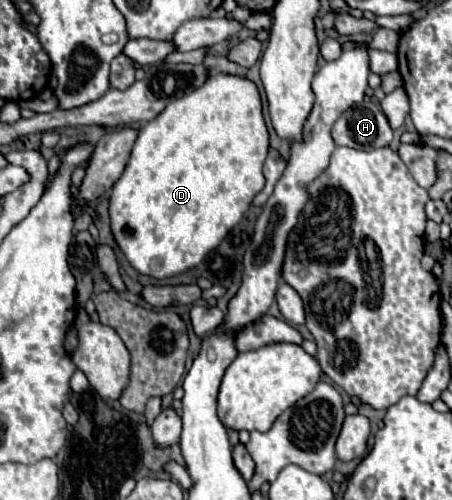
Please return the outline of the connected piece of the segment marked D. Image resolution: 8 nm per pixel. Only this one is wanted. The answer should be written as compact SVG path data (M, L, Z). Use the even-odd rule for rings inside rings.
M212 74L204 86L196 88L190 94L184 94L180 100L172 100L162 114L158 114L154 120L146 122L140 128L140 134L136 138L136 144L132 148L130 154L130 162L124 170L124 174L120 176L120 180L112 186L110 192L110 202L108 202L108 214L110 214L110 230L112 236L118 244L118 248L122 250L124 258L130 262L130 266L144 276L152 276L156 280L164 280L170 276L178 276L186 270L192 270L194 266L198 266L204 256L214 250L224 236L242 220L244 212L248 210L248 206L252 204L252 198L264 188L264 176L262 176L262 164L264 158L268 154L268 128L264 124L264 116L262 116L262 102L260 102L260 92L256 88L254 82L250 82L248 78L240 78L240 76L230 76L230 74Z

